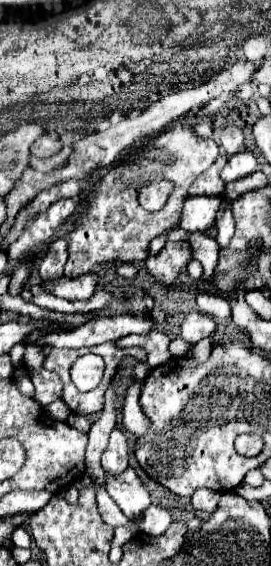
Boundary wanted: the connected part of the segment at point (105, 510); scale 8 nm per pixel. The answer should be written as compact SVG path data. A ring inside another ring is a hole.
M102 486L96 488L96 504L98 504L98 512L100 512L102 520L104 520L110 528L130 524L130 518L126 518L126 516L122 514L122 510L116 506L116 502L108 496L106 488L102 488Z

